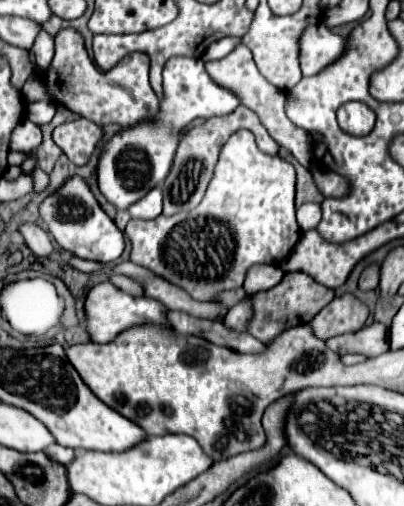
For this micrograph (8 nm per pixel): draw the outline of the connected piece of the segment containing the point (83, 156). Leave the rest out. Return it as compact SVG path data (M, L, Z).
M76 119L58 125L52 137L74 165L86 165L94 153L94 147L104 137L104 127L90 119Z

